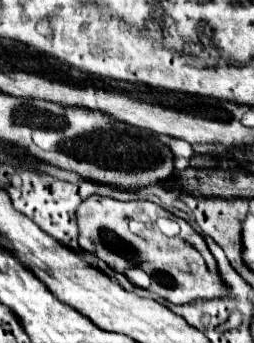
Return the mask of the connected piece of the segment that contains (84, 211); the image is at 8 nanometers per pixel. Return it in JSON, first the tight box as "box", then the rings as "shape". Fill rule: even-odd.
{"box":[76,195,228,305],"shape":[[[92,195],[76,211],[80,247],[100,257],[114,271],[122,273],[130,265],[144,269],[148,277],[152,279],[148,289],[174,305],[188,305],[194,301],[216,299],[216,297],[228,295],[228,287],[222,283],[216,259],[210,253],[204,237],[198,231],[194,231],[194,227],[186,223],[184,219],[178,219],[177,222],[168,218],[159,218],[156,222],[159,229],[152,223],[150,229],[144,229],[144,235],[136,235],[130,231],[128,227],[130,215],[138,207],[144,207],[144,205],[150,205],[150,203],[148,201],[146,203],[144,201],[124,203],[112,197]],[[175,235],[176,237],[166,237]]]}

